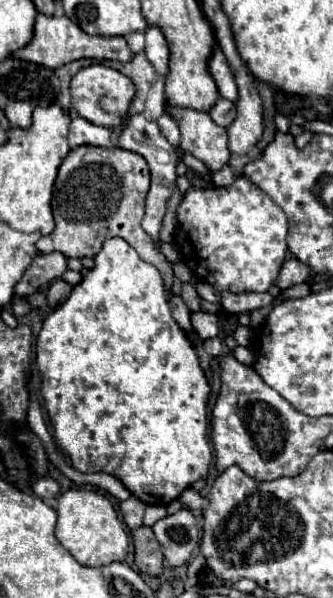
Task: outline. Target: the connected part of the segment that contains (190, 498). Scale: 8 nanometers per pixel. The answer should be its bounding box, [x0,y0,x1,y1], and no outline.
[179,487,207,511]

